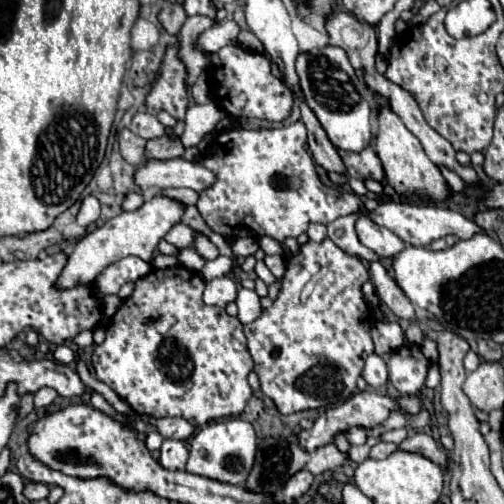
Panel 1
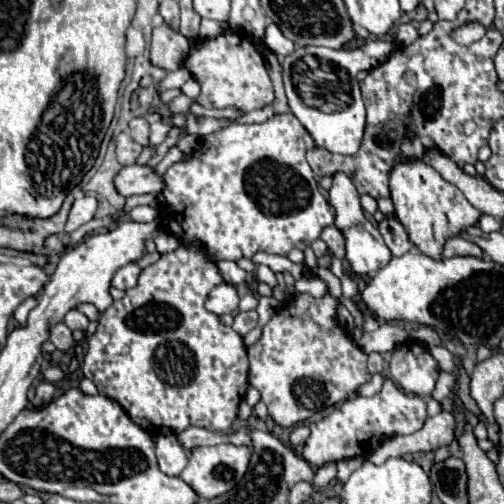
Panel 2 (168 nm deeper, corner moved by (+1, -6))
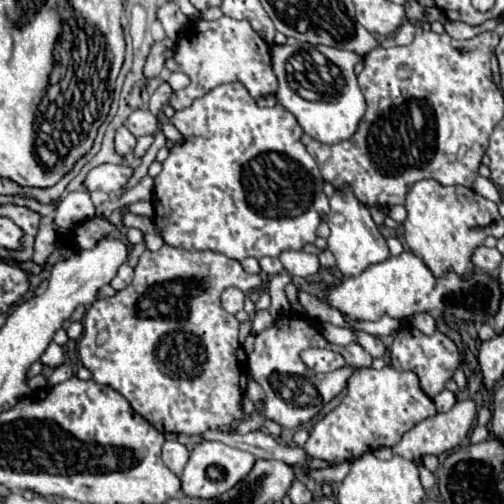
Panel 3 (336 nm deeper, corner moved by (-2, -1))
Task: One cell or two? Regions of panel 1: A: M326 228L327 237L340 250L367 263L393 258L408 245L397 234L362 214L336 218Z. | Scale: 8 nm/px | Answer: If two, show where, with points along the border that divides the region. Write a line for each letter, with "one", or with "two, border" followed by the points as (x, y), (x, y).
A: two, border (362, 215), (353, 223), (355, 233), (362, 243), (383, 259)

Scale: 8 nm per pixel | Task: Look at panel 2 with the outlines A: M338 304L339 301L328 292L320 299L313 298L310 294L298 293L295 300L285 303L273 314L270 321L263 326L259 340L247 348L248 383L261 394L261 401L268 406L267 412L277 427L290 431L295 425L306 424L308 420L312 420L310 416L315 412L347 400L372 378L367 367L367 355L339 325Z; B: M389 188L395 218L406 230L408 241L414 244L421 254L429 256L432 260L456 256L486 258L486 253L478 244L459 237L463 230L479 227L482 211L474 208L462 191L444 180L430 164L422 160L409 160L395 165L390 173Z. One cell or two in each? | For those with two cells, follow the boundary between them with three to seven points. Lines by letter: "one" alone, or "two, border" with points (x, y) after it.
A: one
B: two, border (458, 237), (451, 237), (443, 245), (443, 257)

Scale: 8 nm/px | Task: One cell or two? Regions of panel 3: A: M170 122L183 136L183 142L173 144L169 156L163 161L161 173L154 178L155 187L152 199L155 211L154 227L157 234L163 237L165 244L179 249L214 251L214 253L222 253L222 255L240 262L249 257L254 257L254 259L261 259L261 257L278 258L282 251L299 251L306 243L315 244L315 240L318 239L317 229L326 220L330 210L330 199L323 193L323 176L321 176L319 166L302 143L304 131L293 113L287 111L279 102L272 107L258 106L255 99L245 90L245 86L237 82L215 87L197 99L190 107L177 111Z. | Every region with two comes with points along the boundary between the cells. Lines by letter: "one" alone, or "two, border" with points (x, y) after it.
A: one

